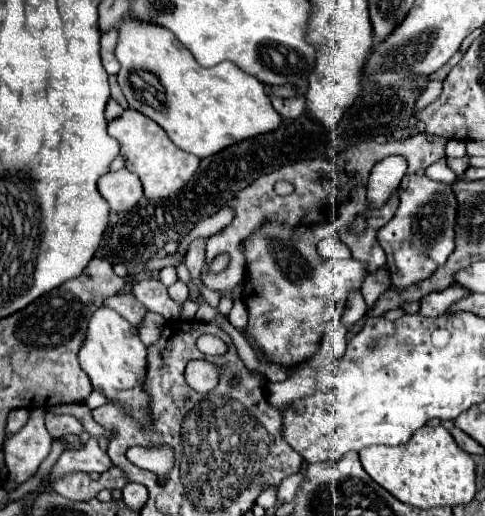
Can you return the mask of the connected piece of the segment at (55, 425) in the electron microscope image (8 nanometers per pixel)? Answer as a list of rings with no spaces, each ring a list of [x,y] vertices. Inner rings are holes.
[[[46,413],[46,429],[52,437],[68,437],[68,435],[80,435],[82,423],[74,415],[52,415]]]

